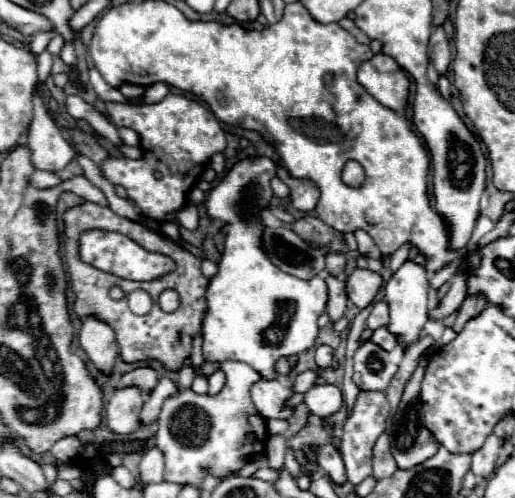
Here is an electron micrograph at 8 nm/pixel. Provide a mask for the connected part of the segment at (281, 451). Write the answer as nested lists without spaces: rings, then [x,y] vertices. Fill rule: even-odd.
[[[270,435],[266,443],[266,453],[268,453],[268,465],[274,469],[282,469],[284,465],[284,455],[286,455],[286,437],[282,435]]]

